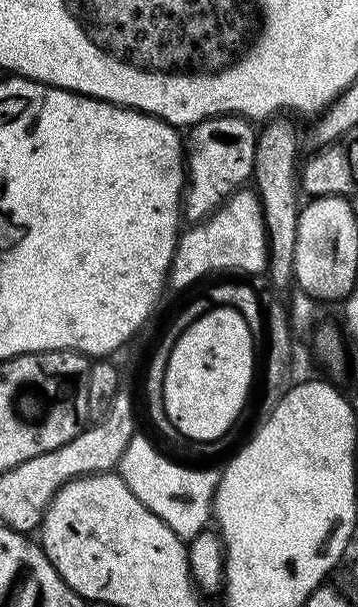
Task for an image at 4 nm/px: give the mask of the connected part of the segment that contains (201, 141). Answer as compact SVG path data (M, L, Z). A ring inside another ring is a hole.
M223 114L209 117L190 127L183 140L186 156L186 192L182 215L191 224L209 217L236 191L244 187L253 175L257 130L248 119Z

